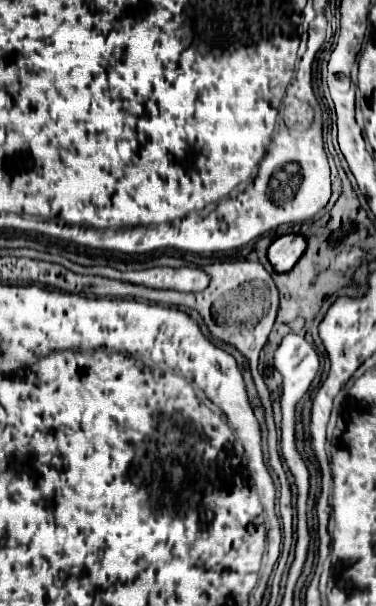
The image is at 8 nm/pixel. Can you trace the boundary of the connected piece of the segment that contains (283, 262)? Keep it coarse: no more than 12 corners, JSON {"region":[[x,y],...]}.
{"region":[[282,235],[268,247],[276,273],[288,273],[306,249],[302,235]]}

